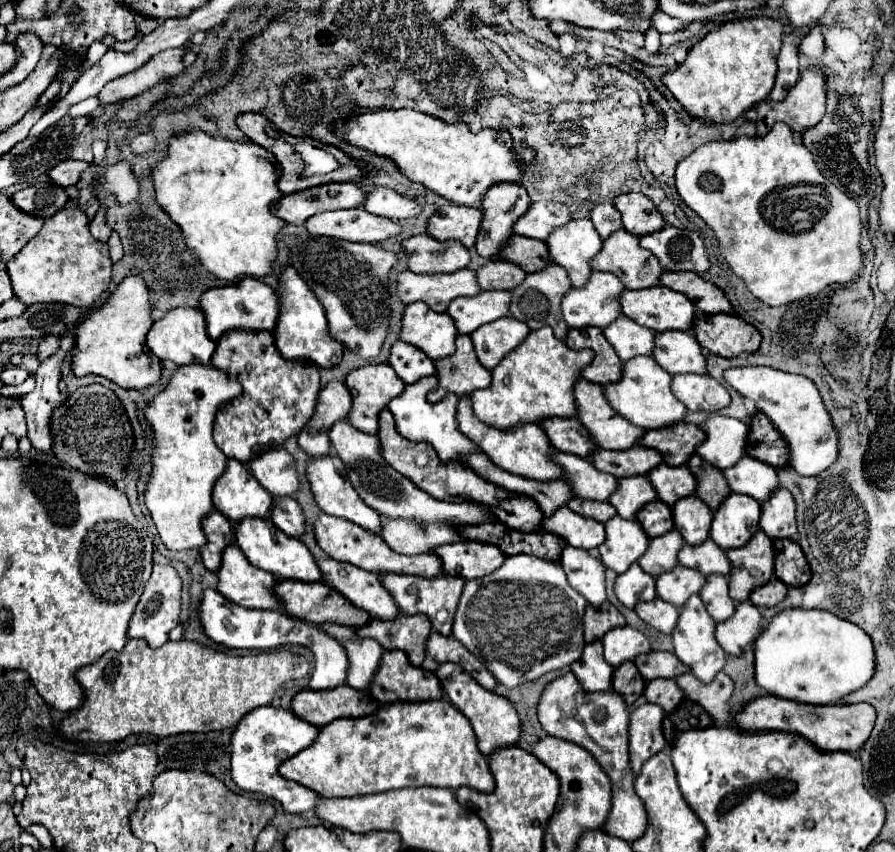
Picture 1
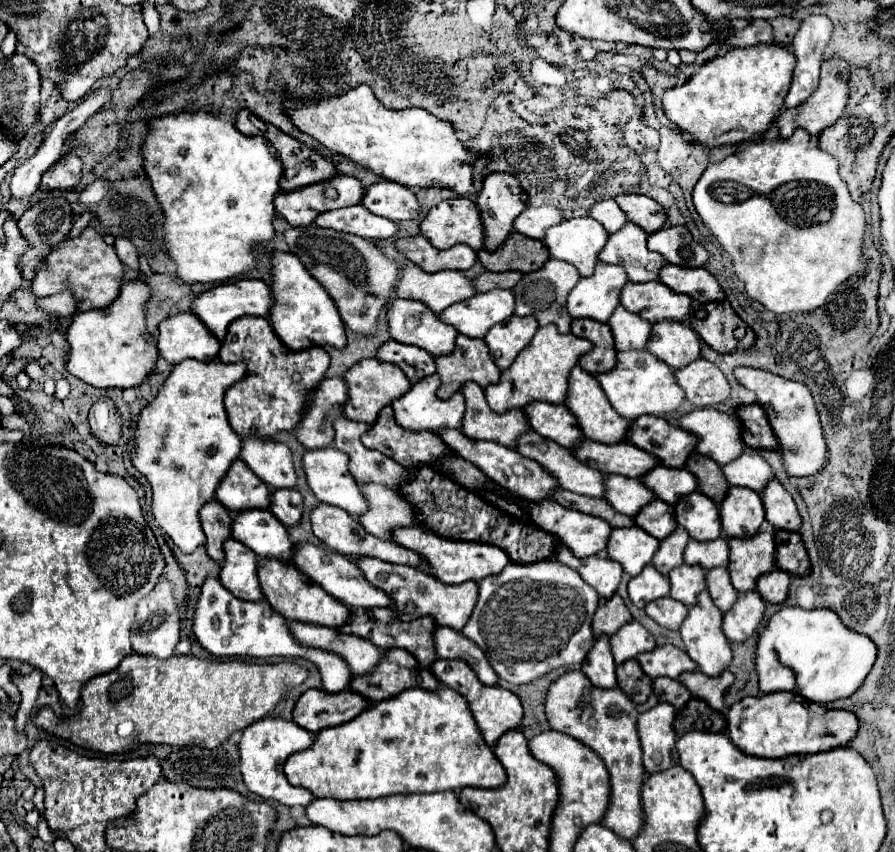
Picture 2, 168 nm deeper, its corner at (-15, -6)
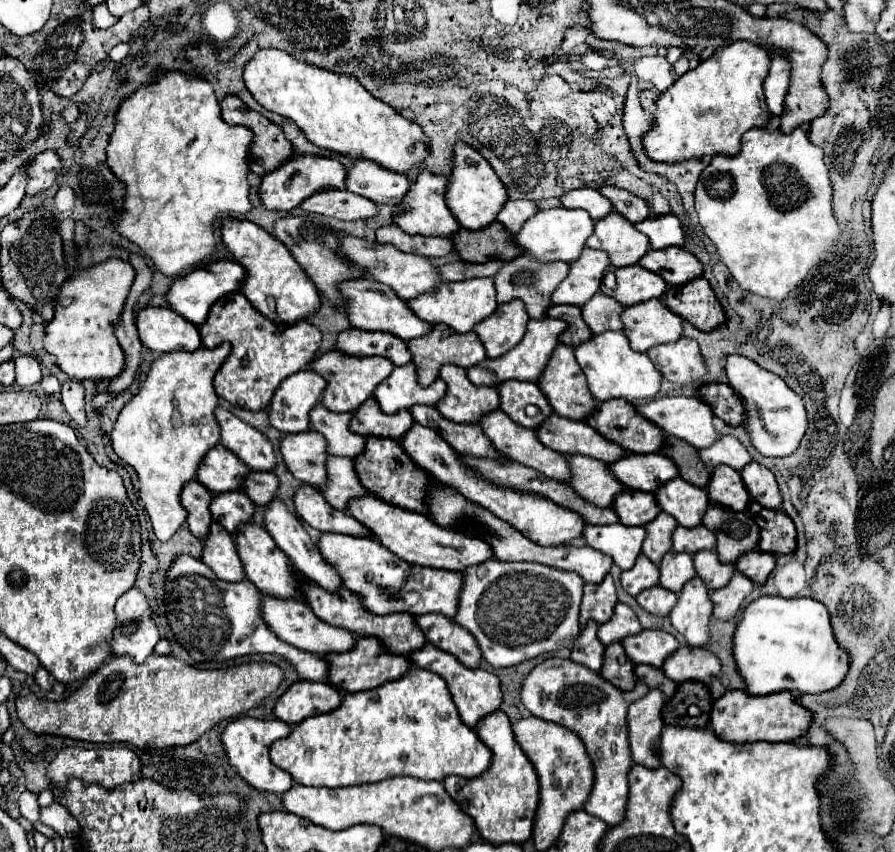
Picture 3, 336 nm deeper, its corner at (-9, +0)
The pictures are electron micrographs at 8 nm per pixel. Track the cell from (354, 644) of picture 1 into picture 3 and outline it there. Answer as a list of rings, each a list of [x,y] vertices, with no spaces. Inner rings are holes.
[[[262,594],[262,606],[260,612],[264,616],[264,622],[268,624],[268,628],[286,644],[292,644],[296,648],[302,648],[306,652],[314,652],[314,654],[328,654],[328,652],[346,652],[354,646],[354,634],[350,634],[348,630],[338,630],[322,620],[318,620],[318,616],[310,610],[310,606],[306,602],[282,602],[280,598],[270,598],[266,594]]]

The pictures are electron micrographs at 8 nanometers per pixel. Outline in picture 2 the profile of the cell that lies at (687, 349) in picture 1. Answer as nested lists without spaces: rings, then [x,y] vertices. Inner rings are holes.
[[[664,320],[660,324],[652,324],[648,352],[678,370],[684,368],[684,364],[692,364],[692,360],[702,358],[700,344],[700,336],[688,324]]]

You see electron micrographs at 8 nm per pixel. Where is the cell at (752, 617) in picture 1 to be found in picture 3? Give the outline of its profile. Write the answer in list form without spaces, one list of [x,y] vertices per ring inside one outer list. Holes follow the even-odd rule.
[[[736,572],[726,584],[726,588],[718,588],[710,596],[714,602],[714,618],[728,620],[736,616],[740,610],[740,604],[752,592],[752,588],[754,588],[754,582],[750,582],[750,578]]]

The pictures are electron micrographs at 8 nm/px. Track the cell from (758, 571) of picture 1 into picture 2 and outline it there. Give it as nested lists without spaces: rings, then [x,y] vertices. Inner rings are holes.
[[[758,532],[748,540],[728,540],[730,544],[730,578],[738,594],[756,590],[756,580],[776,566],[776,546],[770,532]]]

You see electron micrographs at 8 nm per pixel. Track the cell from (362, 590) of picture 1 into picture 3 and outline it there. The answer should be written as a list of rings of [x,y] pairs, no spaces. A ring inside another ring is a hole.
[[[280,496],[272,498],[272,500],[266,504],[264,526],[266,526],[266,530],[270,532],[270,536],[274,538],[274,542],[278,544],[278,548],[292,560],[294,568],[296,568],[304,578],[308,578],[310,582],[322,586],[322,588],[328,590],[328,592],[334,592],[334,590],[338,590],[338,588],[342,586],[342,582],[340,582],[340,578],[338,578],[338,572],[336,572],[330,564],[324,562],[324,558],[320,556],[318,546],[312,544],[312,540],[310,540],[306,528],[302,526],[300,520],[296,520],[296,514],[290,512],[290,510],[284,506],[284,502],[282,502]]]

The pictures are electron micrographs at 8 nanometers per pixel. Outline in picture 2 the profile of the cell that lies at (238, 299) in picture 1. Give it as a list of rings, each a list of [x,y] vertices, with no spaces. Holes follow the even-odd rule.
[[[238,280],[238,282],[216,286],[204,294],[200,294],[192,304],[192,312],[222,342],[226,336],[228,324],[232,324],[232,320],[238,320],[240,316],[264,316],[264,318],[268,318],[272,304],[274,304],[274,296],[272,296],[270,286],[264,280]]]

